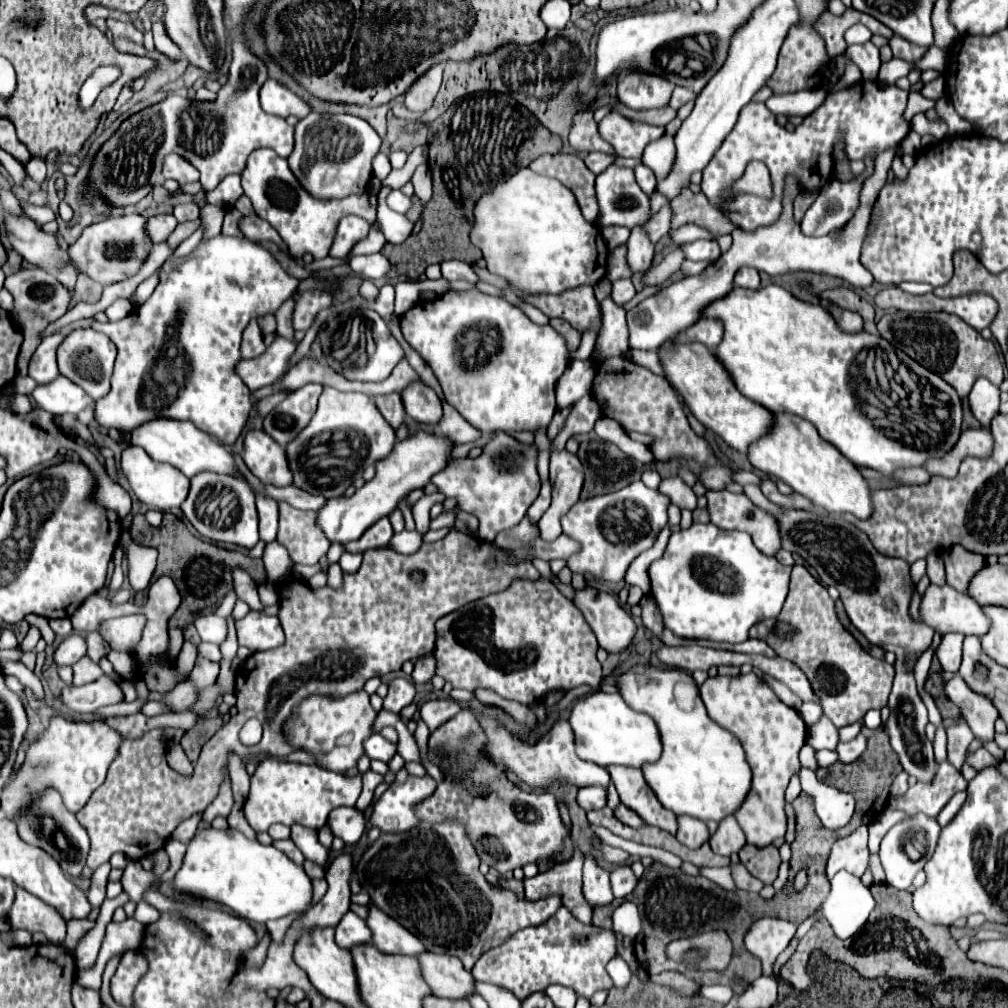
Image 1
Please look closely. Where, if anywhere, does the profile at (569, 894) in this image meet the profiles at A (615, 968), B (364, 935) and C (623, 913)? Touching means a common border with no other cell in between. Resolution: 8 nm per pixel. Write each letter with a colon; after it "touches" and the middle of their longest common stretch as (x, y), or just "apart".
A: apart
B: apart
C: apart

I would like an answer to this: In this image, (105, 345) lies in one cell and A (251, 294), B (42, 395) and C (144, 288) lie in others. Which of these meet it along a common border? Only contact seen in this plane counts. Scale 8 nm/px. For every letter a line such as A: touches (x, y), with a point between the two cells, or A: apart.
A: touches (114, 360)
B: touches (79, 386)
C: apart

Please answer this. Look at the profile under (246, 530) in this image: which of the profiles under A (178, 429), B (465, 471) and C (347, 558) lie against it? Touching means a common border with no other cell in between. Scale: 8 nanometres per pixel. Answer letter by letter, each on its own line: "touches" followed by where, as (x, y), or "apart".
A: touches (220, 474)
B: apart
C: apart

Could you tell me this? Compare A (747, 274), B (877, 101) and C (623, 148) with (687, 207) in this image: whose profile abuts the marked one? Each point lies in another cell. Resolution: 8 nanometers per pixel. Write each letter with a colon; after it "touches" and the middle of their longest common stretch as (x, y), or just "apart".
A: apart
B: touches (718, 210)
C: apart

